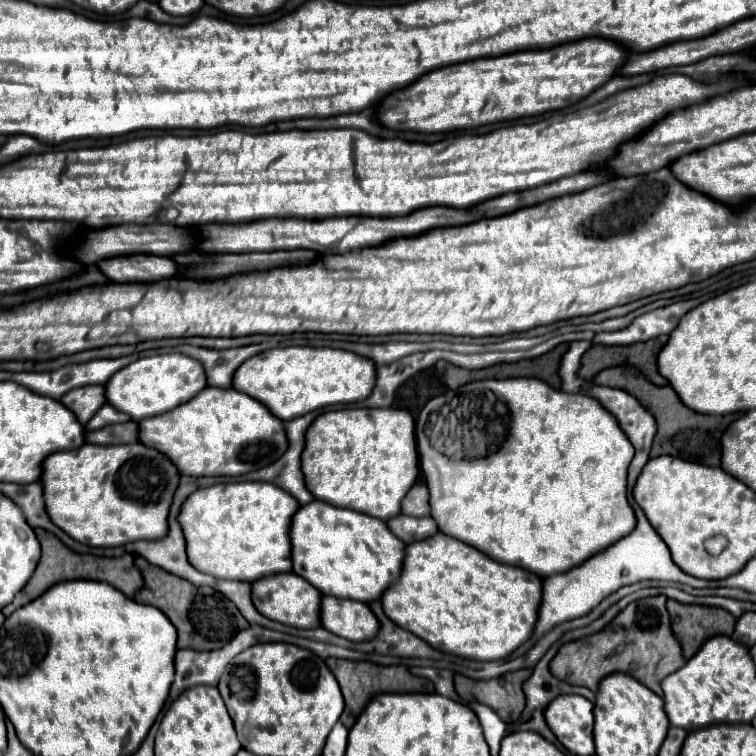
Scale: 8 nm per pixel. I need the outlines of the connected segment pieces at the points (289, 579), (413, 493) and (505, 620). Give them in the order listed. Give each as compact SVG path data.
M283 572L279 576L267 576L251 584L251 600L255 600L255 608L263 612L263 616L295 626L295 628L319 628L319 596L307 580L295 576L293 572Z
M415 484L401 502L401 512L407 516L429 516L429 492L423 484Z
M447 534L405 546L403 572L381 596L383 612L429 646L469 660L503 660L533 632L541 604L541 578L491 560Z

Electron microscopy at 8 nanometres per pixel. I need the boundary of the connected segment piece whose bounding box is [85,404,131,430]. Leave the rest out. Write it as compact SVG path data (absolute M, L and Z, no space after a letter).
M103 404L103 408L99 408L99 412L87 422L87 430L99 430L103 426L109 426L109 424L123 424L123 422L129 422L131 418L115 408L111 408L111 404Z

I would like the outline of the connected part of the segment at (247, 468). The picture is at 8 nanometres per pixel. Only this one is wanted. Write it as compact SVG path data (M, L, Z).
M203 388L195 400L189 400L163 416L141 420L139 442L147 444L149 448L159 448L159 452L163 452L185 476L241 476L275 462L287 450L283 422L275 418L261 402L233 388Z

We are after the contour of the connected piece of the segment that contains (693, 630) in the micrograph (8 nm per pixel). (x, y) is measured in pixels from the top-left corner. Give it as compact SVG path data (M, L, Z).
M667 600L667 610L671 616L671 630L683 648L685 660L689 660L711 636L731 636L735 628L735 618L723 608Z

